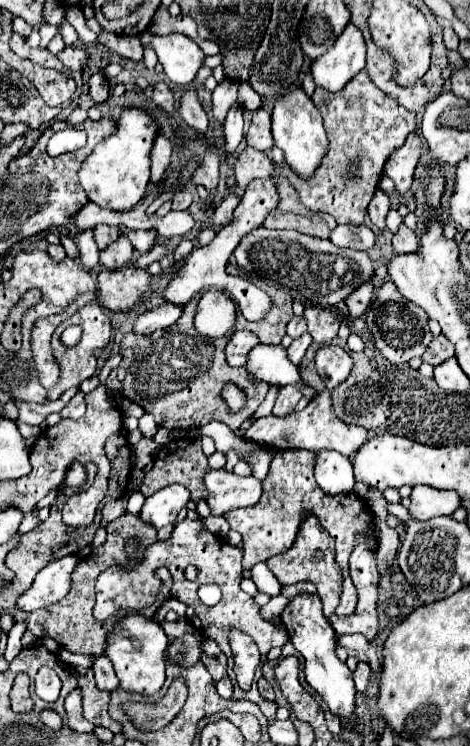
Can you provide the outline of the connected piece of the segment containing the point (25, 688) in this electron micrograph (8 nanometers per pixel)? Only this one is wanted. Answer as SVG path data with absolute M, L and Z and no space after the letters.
M19 673L10 692L11 708L15 713L31 712L34 708L29 693L30 680L27 674Z

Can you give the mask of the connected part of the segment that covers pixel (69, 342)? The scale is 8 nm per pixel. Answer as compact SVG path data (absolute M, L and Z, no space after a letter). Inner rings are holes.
M68 326L68 328L62 332L60 342L62 342L64 346L72 348L72 346L76 346L76 344L80 342L80 336L82 336L82 330L80 330L78 326Z

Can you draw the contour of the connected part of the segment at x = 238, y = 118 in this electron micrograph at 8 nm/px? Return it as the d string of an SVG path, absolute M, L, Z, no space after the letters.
M234 106L228 112L228 118L224 120L224 132L222 132L222 150L232 156L240 142L244 140L244 120L242 120L242 108Z

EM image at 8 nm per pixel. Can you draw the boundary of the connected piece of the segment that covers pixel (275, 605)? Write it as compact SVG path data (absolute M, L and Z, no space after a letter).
M282 594L276 596L276 598L270 598L270 602L262 606L262 618L264 618L266 622L270 622L272 618L276 618L276 616L282 614L282 610L284 610L286 604L288 604L288 600L286 600Z

